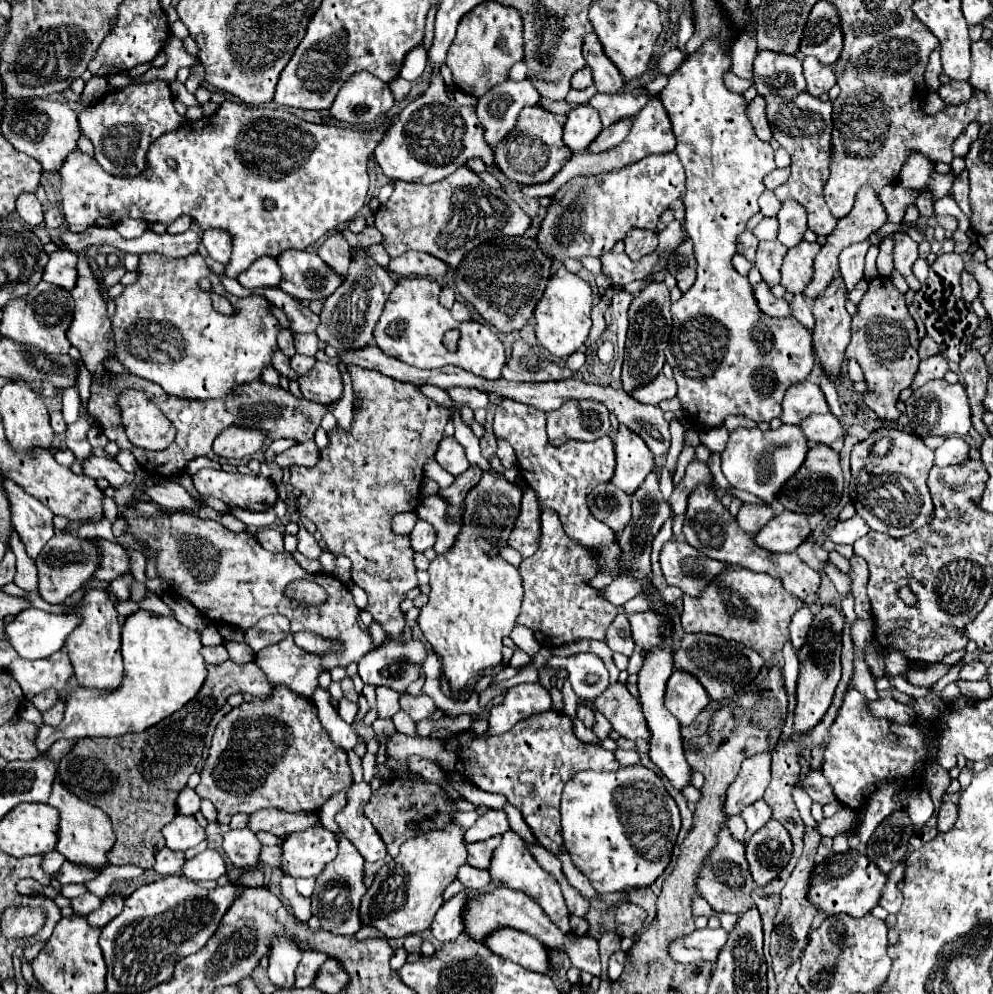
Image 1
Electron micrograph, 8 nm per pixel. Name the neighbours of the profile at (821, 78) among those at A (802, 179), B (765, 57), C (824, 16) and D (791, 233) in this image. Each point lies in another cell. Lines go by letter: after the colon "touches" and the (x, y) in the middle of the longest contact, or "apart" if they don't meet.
A: touches (811, 94)
B: touches (803, 75)
C: touches (818, 59)
D: apart

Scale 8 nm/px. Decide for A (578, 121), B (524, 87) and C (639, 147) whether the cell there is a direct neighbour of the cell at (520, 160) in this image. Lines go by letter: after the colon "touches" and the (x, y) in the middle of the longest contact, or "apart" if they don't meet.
A: touches (562, 136)
B: touches (515, 123)
C: touches (550, 178)

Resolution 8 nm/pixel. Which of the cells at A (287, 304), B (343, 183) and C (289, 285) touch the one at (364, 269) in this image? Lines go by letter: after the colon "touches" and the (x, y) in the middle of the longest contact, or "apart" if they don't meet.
A: touches (318, 324)
B: apart
C: touches (336, 290)

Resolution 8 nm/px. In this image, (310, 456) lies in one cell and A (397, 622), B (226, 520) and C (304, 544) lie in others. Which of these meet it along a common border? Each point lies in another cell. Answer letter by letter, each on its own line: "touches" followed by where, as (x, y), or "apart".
A: touches (307, 466)
B: apart
C: apart

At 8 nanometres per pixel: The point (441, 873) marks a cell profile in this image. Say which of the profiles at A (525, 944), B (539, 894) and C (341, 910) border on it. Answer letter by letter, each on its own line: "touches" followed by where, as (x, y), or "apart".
A: apart
B: apart
C: touches (360, 907)

